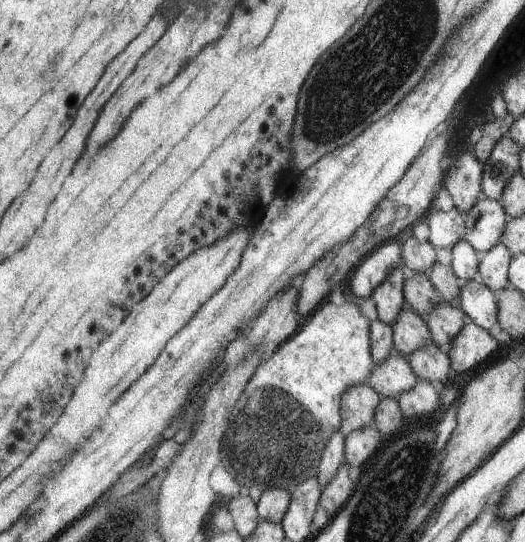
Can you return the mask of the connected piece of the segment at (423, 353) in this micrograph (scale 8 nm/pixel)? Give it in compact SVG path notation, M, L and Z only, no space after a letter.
M429 342L407 359L419 380L451 384L450 357L435 342Z

